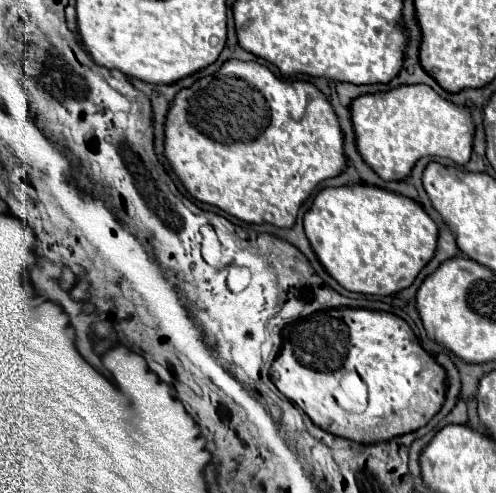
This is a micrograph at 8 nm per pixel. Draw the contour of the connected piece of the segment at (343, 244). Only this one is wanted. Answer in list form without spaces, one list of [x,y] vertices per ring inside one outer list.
[[[368,184],[318,192],[304,216],[304,230],[318,260],[340,286],[374,296],[388,296],[408,288],[434,256],[438,238],[438,226],[420,204]]]

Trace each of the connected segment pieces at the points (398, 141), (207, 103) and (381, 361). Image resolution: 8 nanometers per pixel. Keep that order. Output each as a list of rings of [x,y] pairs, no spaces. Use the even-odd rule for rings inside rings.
[[[426,84],[398,86],[382,94],[364,94],[350,104],[356,150],[382,180],[404,180],[422,156],[450,158],[466,164],[472,152],[474,124],[466,108],[440,98]]]
[[[226,60],[222,64],[222,68],[218,70],[218,74],[216,74],[216,78],[214,78],[214,82],[210,86],[202,88],[202,86],[194,84],[190,88],[182,88],[176,94],[176,98],[172,100],[172,106],[168,110],[168,116],[166,116],[166,124],[164,124],[164,156],[166,156],[168,164],[172,166],[174,174],[184,184],[184,188],[196,200],[206,202],[206,204],[212,204],[212,206],[218,206],[220,210],[236,216],[238,220],[254,222],[254,224],[262,224],[262,220],[264,220],[264,222],[274,224],[274,226],[280,226],[280,228],[290,228],[294,224],[294,220],[296,220],[296,214],[298,214],[300,204],[310,196],[310,192],[314,192],[314,188],[322,180],[338,176],[342,172],[344,164],[346,164],[344,150],[342,150],[342,130],[340,130],[340,124],[336,120],[336,114],[334,114],[330,102],[326,100],[326,96],[314,84],[302,82],[302,80],[288,82],[288,80],[278,78],[264,64],[258,64],[258,62],[240,62],[240,60]]]
[[[330,308],[330,310],[318,312],[312,318],[302,318],[296,324],[288,324],[284,328],[284,334],[286,334],[284,344],[270,368],[270,378],[288,400],[296,402],[318,428],[330,434],[336,434],[354,442],[362,442],[362,444],[384,442],[422,428],[424,424],[430,422],[430,418],[440,410],[444,402],[444,390],[446,390],[444,368],[438,366],[436,360],[420,346],[412,328],[402,318],[390,312],[364,310],[364,308]],[[324,320],[332,324],[332,326],[326,324],[326,328],[330,328],[332,334],[326,334],[326,328],[324,332],[320,332],[320,324]],[[350,372],[356,372],[366,384],[368,402],[364,412],[346,410],[338,402],[336,394],[342,386],[340,382]]]

